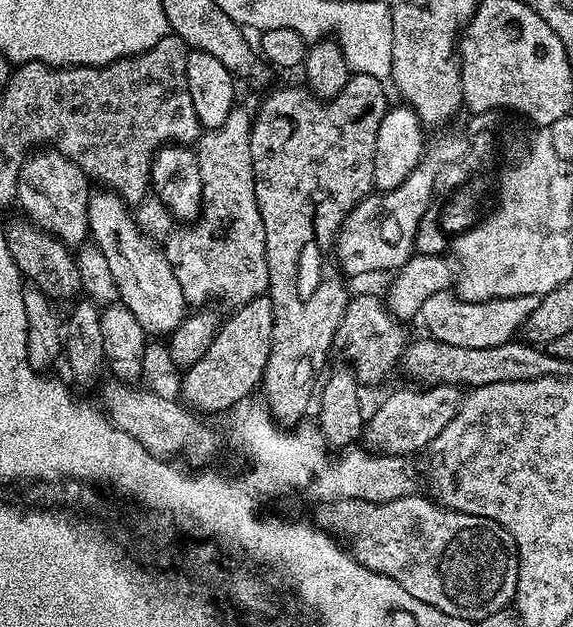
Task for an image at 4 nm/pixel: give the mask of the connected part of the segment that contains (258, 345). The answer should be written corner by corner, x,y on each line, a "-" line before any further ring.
262,295
251,299
246,305
238,305
228,318
222,320
217,338
207,347
207,355
189,369
184,370
181,393
186,406
205,415
216,415
227,410
233,403
246,400
252,389
261,383
267,367
267,355
271,349
273,326
273,302

